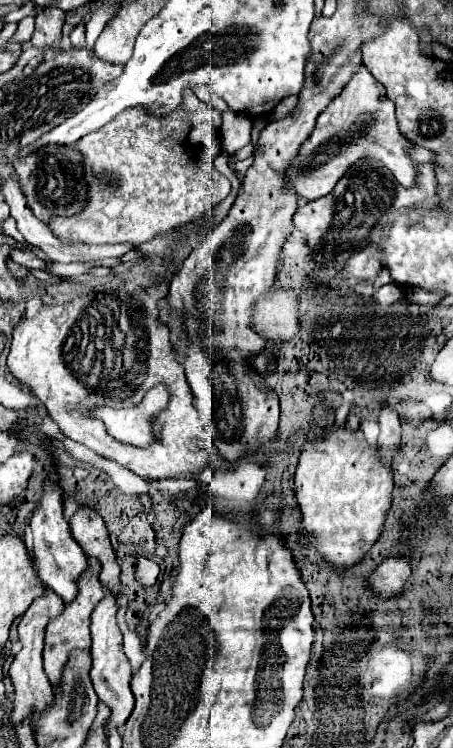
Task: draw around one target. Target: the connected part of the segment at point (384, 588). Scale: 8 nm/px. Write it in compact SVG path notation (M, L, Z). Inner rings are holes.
M391 556L383 564L377 566L375 574L371 576L371 584L385 600L389 600L403 588L409 574L411 574L409 560Z

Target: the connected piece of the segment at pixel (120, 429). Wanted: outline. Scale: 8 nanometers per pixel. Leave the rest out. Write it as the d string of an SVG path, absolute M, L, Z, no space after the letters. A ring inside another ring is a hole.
M155 386L155 390L149 390L143 402L139 402L133 408L125 410L97 408L91 412L91 416L103 420L109 434L113 438L119 438L119 442L133 446L147 446L149 442L155 440L151 420L155 418L157 410L165 408L167 400L169 400L167 390L163 386Z

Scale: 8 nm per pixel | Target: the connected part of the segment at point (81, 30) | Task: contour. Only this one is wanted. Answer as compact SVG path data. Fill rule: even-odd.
M77 24L77 26L73 28L73 32L69 34L69 40L71 40L71 44L73 44L75 48L83 48L83 46L85 46L85 26L83 26L83 24Z

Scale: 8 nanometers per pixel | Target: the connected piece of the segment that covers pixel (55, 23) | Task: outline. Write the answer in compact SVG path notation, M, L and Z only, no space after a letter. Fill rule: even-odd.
M51 6L35 16L35 32L31 36L33 46L47 46L49 52L59 48L61 28L65 24L65 12Z

